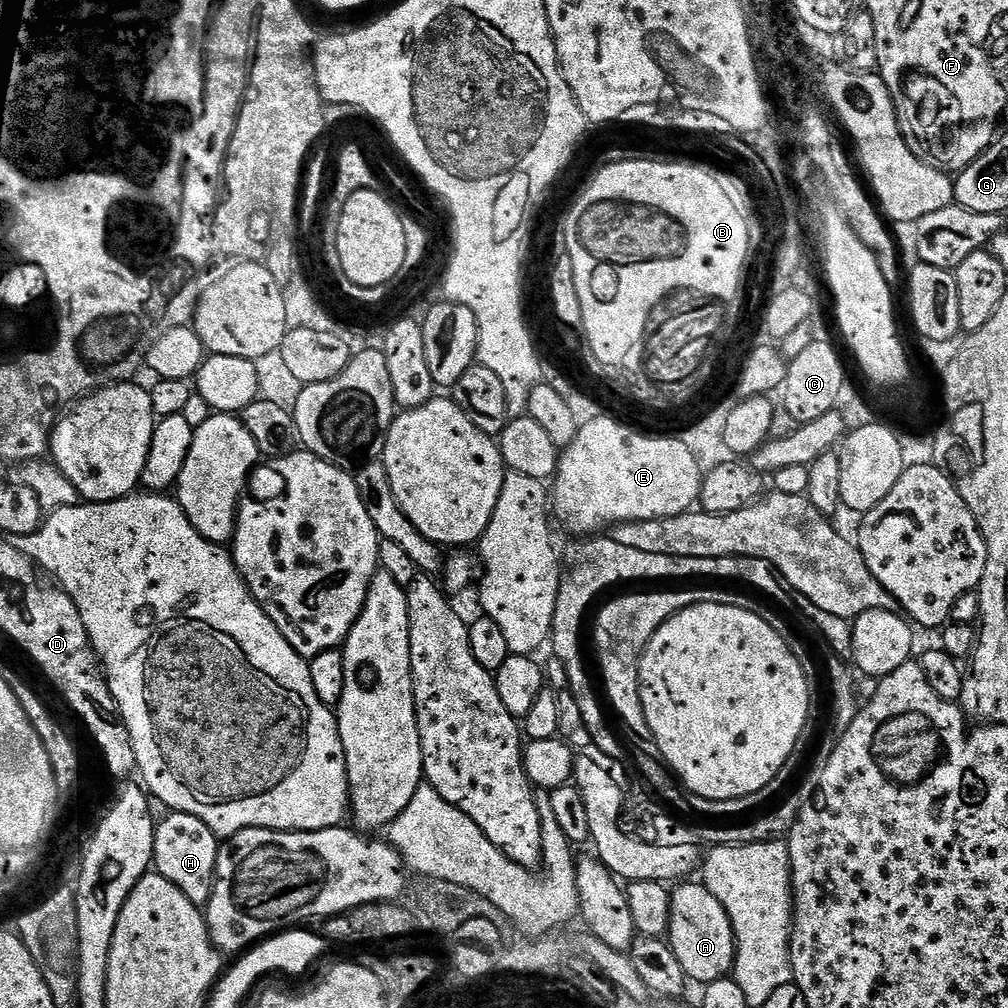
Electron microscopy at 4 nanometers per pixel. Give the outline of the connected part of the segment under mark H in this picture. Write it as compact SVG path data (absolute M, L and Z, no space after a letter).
M169 811L155 825L153 861L155 871L162 878L174 882L186 898L197 906L207 905L212 897L212 888L216 884L216 859L220 853L220 844L216 837L196 816L185 812Z

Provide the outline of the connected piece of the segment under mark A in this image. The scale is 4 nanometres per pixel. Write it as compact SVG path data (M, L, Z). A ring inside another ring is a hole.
M700 882L677 883L670 893L666 943L672 947L674 958L682 962L682 970L689 981L697 980L697 985L703 986L727 977L736 963L736 939L722 902Z

